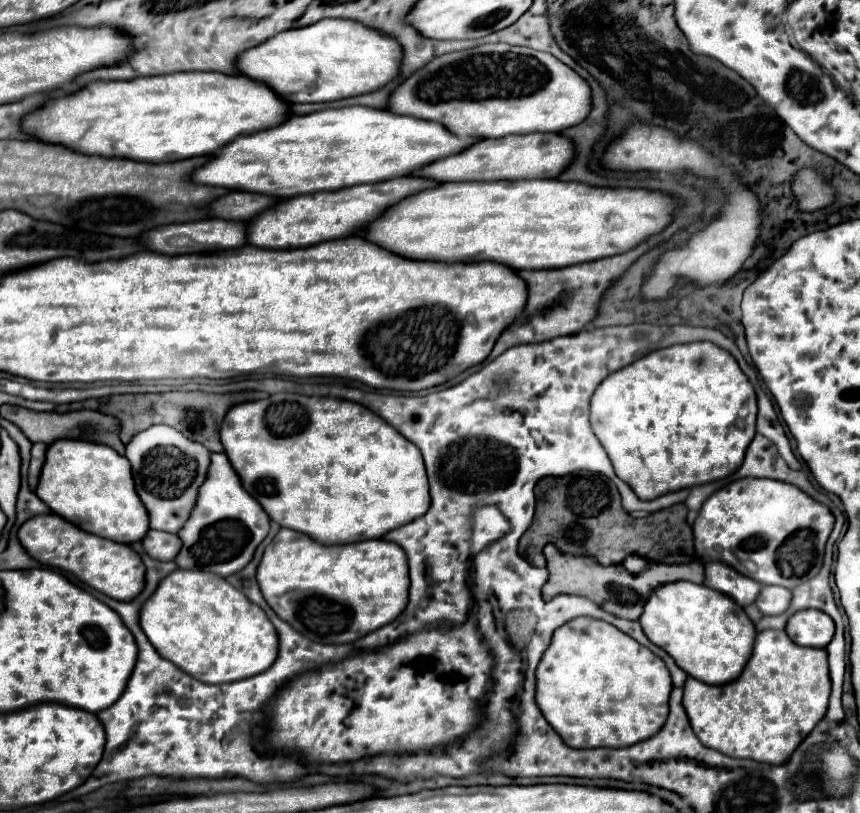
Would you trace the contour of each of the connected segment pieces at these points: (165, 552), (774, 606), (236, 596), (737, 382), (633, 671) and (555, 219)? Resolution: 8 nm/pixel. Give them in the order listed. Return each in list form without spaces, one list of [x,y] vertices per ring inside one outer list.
[[[149,530],[143,538],[143,548],[155,560],[175,560],[181,550],[181,540],[177,534]]]
[[[763,586],[755,604],[765,616],[783,614],[791,604],[791,590],[781,586]]]
[[[177,568],[163,578],[141,608],[141,628],[163,658],[205,684],[251,678],[277,658],[277,632],[265,612],[213,572]]]
[[[691,342],[691,344],[675,344],[669,348],[661,348],[655,350],[639,360],[635,360],[633,364],[609,374],[595,390],[593,398],[591,398],[591,428],[597,436],[597,440],[601,442],[601,446],[605,448],[605,452],[609,454],[609,460],[615,468],[615,474],[627,482],[633,492],[641,498],[641,500],[653,500],[655,496],[667,494],[671,490],[679,490],[679,488],[693,488],[699,484],[707,484],[707,482],[715,482],[721,478],[731,476],[745,458],[745,450],[751,444],[753,436],[755,436],[755,418],[757,418],[757,396],[755,390],[749,382],[749,378],[741,372],[737,360],[723,348],[715,346],[713,342]]]
[[[575,618],[555,630],[551,646],[537,668],[537,704],[553,730],[571,748],[625,748],[655,736],[669,716],[671,690],[671,674],[659,656],[619,628],[595,618]]]
[[[511,180],[511,182],[445,182],[431,192],[419,192],[419,196],[411,196],[411,200],[403,200],[403,204],[395,204],[367,236],[361,236],[367,242],[373,242],[385,250],[391,250],[397,256],[409,260],[425,260],[425,262],[443,262],[443,264],[457,264],[457,262],[499,262],[509,266],[511,270],[541,270],[541,268],[563,268],[571,264],[581,264],[589,260],[599,260],[603,256],[623,254],[629,248],[637,246],[641,240],[649,238],[651,234],[661,232],[671,222],[671,210],[679,206],[679,200],[649,190],[629,190],[629,188],[593,188],[579,182],[561,182],[561,180]]]

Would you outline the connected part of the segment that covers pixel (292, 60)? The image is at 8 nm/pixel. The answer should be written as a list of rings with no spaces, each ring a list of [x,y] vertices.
[[[321,20],[277,34],[239,58],[239,74],[263,82],[285,102],[331,102],[359,96],[391,82],[401,64],[401,48],[389,36],[353,20]]]

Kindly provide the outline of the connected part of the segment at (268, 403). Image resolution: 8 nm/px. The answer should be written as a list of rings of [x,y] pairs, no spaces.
[[[275,394],[275,396],[265,398],[265,400],[243,402],[243,404],[233,406],[227,412],[227,416],[225,416],[223,424],[221,424],[221,442],[223,442],[225,454],[229,456],[231,466],[241,476],[243,488],[253,498],[257,498],[257,502],[263,506],[263,510],[269,514],[269,518],[279,522],[281,526],[287,526],[287,528],[293,528],[293,530],[301,530],[301,532],[313,536],[315,540],[319,540],[323,544],[345,544],[345,542],[359,542],[359,540],[369,540],[369,538],[381,538],[389,530],[423,516],[423,512],[427,512],[429,502],[431,502],[427,474],[425,474],[425,464],[423,464],[419,448],[415,444],[411,444],[405,436],[401,436],[383,418],[379,418],[377,414],[367,410],[365,406],[349,402],[349,400],[331,398],[331,396],[317,398],[317,396],[301,396],[301,394]]]

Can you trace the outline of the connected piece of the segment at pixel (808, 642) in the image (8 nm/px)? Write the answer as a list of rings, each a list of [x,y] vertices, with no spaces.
[[[801,610],[789,618],[785,632],[799,646],[827,648],[827,644],[833,640],[835,624],[831,616],[819,610]]]

